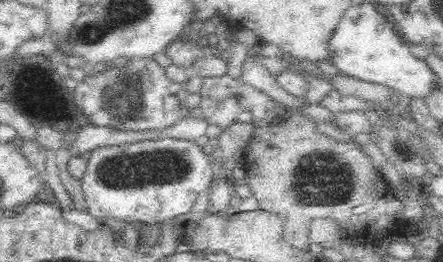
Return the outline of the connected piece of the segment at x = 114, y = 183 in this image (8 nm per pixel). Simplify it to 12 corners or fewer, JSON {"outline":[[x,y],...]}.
{"outline":[[196,140],[91,151],[88,212],[157,223],[218,171]]}

